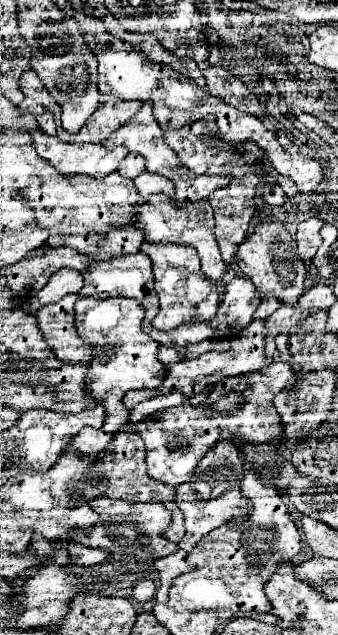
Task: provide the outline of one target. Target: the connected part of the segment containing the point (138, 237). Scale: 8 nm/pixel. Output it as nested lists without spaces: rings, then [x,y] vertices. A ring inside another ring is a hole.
[[[113,226],[109,234],[75,234],[75,236],[51,236],[43,248],[69,246],[79,254],[93,260],[109,260],[123,254],[139,252],[143,242],[143,232],[133,226]]]

